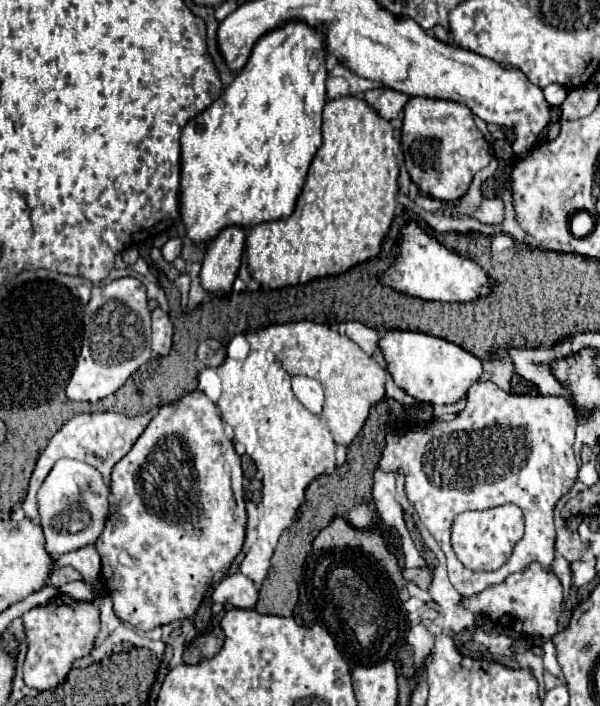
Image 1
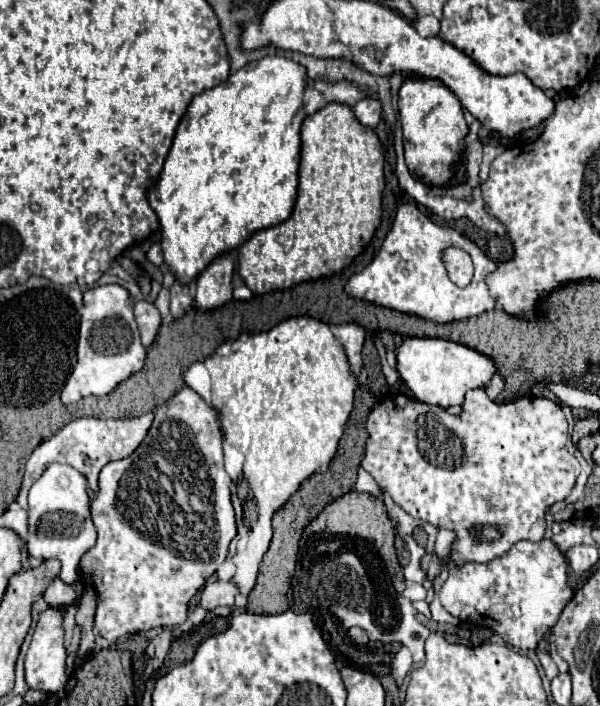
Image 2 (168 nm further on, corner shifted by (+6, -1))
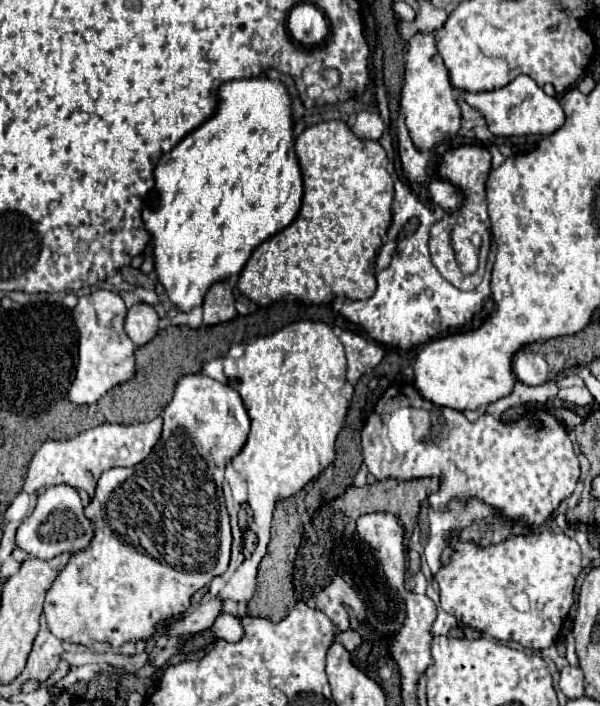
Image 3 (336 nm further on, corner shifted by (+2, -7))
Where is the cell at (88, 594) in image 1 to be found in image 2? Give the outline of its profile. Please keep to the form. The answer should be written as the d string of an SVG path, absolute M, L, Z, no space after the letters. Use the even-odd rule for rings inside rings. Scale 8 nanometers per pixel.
M51 464L29 490L29 534L27 534L29 554L35 558L59 558L63 564L63 572L59 574L61 580L73 584L75 580L79 580L79 560L95 544L95 540L97 530L89 514L89 496L85 478L75 468L69 468L65 464Z

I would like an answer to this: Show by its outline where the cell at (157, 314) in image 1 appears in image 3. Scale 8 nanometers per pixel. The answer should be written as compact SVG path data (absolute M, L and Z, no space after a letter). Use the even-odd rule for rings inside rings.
M139 302L129 308L125 318L125 332L135 346L145 346L159 332L159 316L153 306Z

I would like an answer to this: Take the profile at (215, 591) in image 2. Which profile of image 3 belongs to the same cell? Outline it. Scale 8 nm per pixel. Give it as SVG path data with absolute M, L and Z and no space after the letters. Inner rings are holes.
M213 598L209 602L203 602L195 612L187 614L187 618L177 620L175 624L169 626L169 636L185 636L185 634L193 634L193 632L201 632L213 626L217 614L223 608L223 600L221 598Z

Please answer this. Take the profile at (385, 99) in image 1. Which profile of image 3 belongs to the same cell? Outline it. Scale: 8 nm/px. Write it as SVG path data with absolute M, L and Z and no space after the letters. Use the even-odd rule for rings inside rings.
M357 112L357 122L353 126L353 132L359 138L369 138L369 140L379 140L381 134L385 132L385 122L377 112Z

